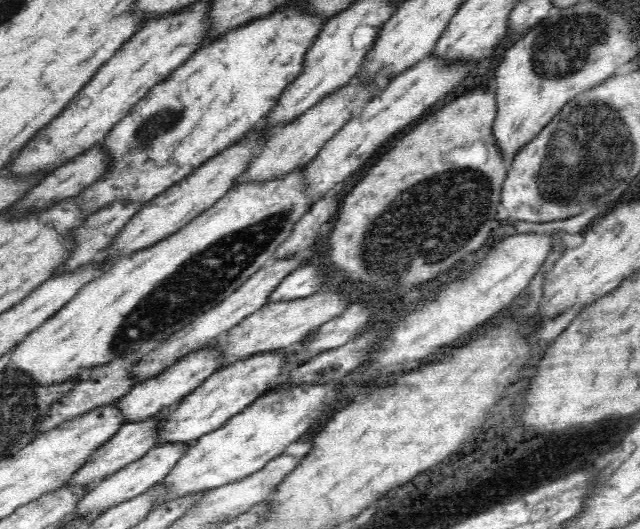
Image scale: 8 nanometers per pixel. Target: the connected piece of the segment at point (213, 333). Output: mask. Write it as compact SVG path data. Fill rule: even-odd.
M300 253L288 255L282 260L274 258L262 270L252 273L250 278L244 284L241 284L230 296L227 296L219 305L213 306L208 312L197 316L190 324L171 334L166 340L161 341L160 345L154 350L150 350L146 356L142 356L136 366L132 368L132 379L136 382L145 381L152 377L157 377L164 369L172 366L179 358L187 355L201 346L213 343L217 338L222 338L227 331L232 330L234 326L240 324L247 316L260 310L265 304L268 304L270 294L276 290L279 282L286 278L288 274L298 269L304 260L300 259Z

